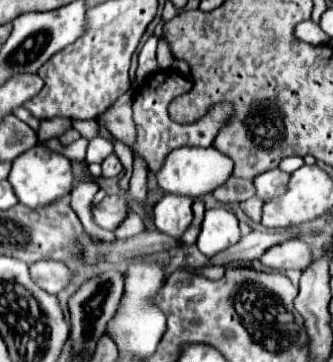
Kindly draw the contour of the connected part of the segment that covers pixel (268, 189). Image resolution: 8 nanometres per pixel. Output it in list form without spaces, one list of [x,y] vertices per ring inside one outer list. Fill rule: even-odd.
[[[270,170],[266,174],[260,174],[260,178],[254,178],[254,186],[258,190],[258,198],[262,202],[270,202],[272,198],[280,198],[286,192],[286,184],[290,180],[290,174],[284,170]]]

